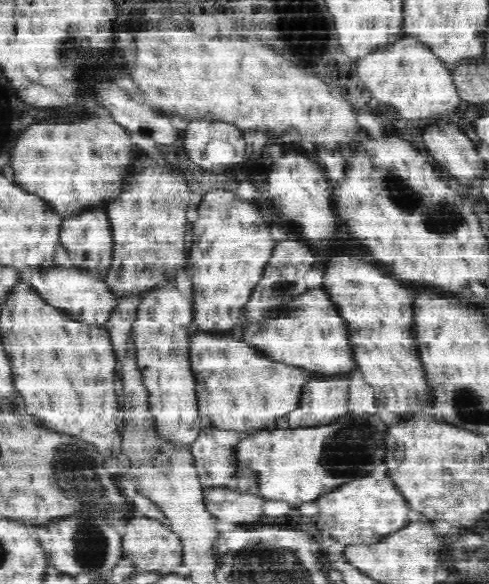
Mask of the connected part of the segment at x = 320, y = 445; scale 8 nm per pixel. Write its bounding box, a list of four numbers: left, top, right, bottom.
[238,410,389,507]

